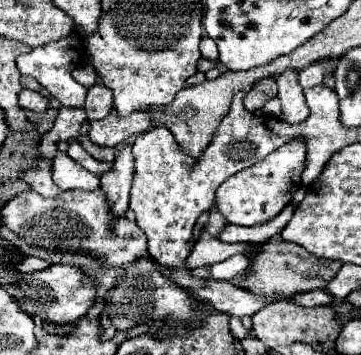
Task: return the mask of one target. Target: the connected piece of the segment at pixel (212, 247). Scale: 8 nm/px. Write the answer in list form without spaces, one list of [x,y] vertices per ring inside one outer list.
[[[202,233],[198,243],[194,245],[190,257],[186,259],[186,267],[190,269],[196,269],[196,267],[206,267],[206,265],[214,265],[214,263],[220,263],[220,261],[226,261],[228,257],[232,255],[250,255],[250,249],[252,245],[250,243],[224,243],[216,237],[210,237],[208,233]]]

